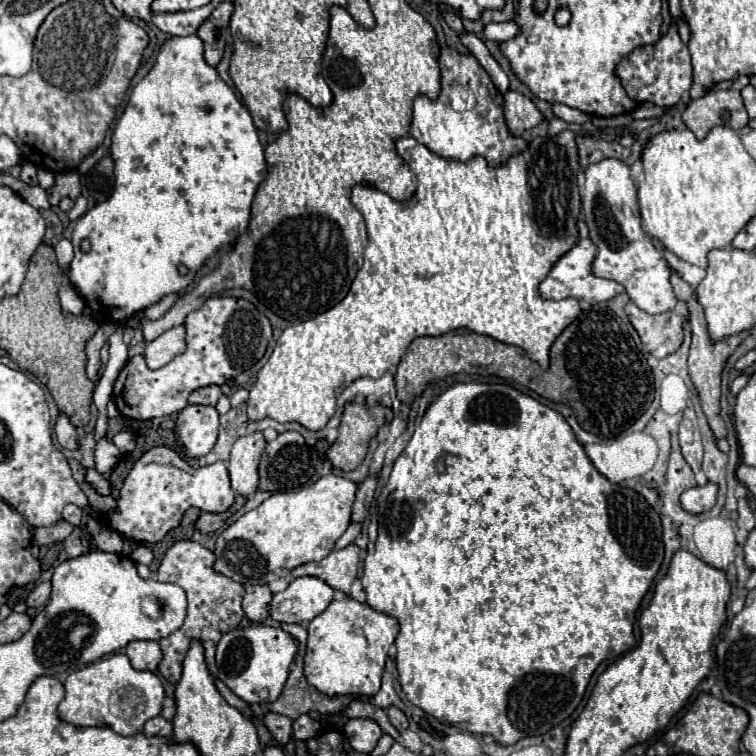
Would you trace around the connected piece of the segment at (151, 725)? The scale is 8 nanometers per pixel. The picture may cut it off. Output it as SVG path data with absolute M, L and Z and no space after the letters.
M155 716L153 720L147 720L145 722L145 728L143 728L143 734L147 736L163 736L167 740L173 740L173 726L169 720L165 720L163 716Z

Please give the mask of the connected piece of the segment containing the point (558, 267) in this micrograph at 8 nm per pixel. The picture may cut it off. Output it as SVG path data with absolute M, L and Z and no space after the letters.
M579 220L579 242L575 248L571 248L549 272L549 276L539 284L539 292L543 298L551 298L551 300L563 300L563 298L577 298L577 300L587 300L591 304L597 302L605 302L621 292L625 292L625 288L621 284L617 284L615 280L605 280L605 278L597 278L591 274L591 262L595 256L597 248L595 244L589 240L587 236L587 224L583 220Z

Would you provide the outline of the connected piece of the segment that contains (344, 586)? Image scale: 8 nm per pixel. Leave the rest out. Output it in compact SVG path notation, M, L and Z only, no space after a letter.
M349 544L341 550L333 550L319 562L307 562L293 568L291 576L293 578L315 576L327 582L331 588L347 594L353 580L357 578L357 568L359 568L359 548L355 544Z

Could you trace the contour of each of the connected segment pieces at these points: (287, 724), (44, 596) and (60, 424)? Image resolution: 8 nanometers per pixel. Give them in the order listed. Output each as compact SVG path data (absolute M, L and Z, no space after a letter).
M267 714L265 716L265 726L271 732L271 736L279 742L279 746L289 744L289 740L293 740L293 720L281 714Z
M41 582L29 596L27 596L27 606L31 608L41 608L47 604L51 594L51 582Z
M61 414L61 416L57 418L55 434L57 434L57 442L59 442L63 448L67 448L67 450L77 450L77 448L79 448L75 428L71 426L71 422L69 422L69 418L67 418L65 414Z

